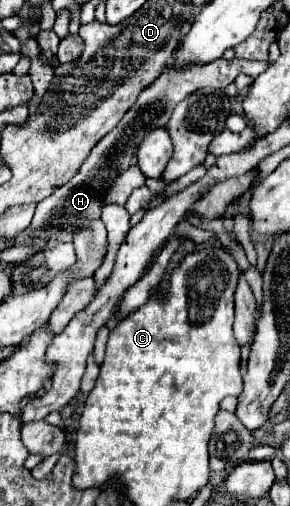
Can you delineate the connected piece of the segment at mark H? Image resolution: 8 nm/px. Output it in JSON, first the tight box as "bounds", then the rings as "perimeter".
{"bounds":[16,59,268,245],"perimeter":[[[218,59],[218,61],[210,61],[206,65],[186,65],[182,69],[166,69],[152,85],[148,85],[140,93],[138,101],[126,111],[126,115],[120,119],[120,123],[108,135],[104,135],[100,139],[100,143],[92,149],[90,157],[80,167],[80,171],[66,185],[58,187],[50,197],[46,197],[44,201],[38,203],[36,215],[34,215],[30,227],[26,231],[18,233],[16,245],[26,245],[28,239],[32,241],[34,237],[46,239],[48,245],[72,241],[74,233],[78,231],[76,225],[84,225],[84,223],[92,223],[92,221],[100,219],[100,213],[104,207],[102,197],[108,191],[108,187],[118,179],[118,175],[122,175],[130,167],[132,159],[136,157],[136,149],[144,141],[146,133],[150,129],[158,129],[158,127],[168,125],[170,115],[180,101],[184,101],[190,93],[204,89],[204,87],[224,89],[240,73],[250,75],[250,77],[258,77],[266,69],[268,69],[268,63],[246,61],[246,59],[232,59],[232,61]]]}

